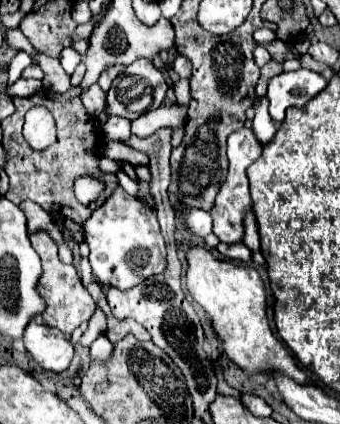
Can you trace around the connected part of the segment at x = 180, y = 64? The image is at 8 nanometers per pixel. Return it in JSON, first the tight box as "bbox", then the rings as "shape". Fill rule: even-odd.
{"bbox":[173,55,191,79],"shape":[[[177,55],[175,63],[173,63],[173,69],[175,69],[175,73],[177,73],[181,79],[189,79],[189,73],[191,73],[191,65],[189,65],[189,61],[187,61],[185,57]]]}

